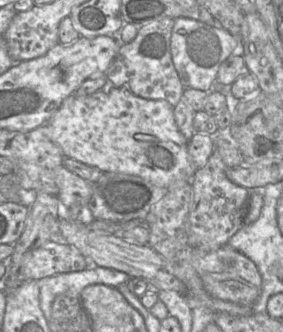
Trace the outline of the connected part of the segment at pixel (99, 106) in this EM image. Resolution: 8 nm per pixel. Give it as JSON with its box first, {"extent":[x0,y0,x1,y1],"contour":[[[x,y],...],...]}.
{"extent":[47,87,197,189],"contour":[[[107,87],[88,96],[71,95],[47,124],[51,129],[51,139],[61,148],[65,157],[103,172],[139,176],[167,189],[176,181],[191,181],[197,170],[187,150],[188,140],[176,125],[173,106],[165,100],[144,99],[125,88]]]}

